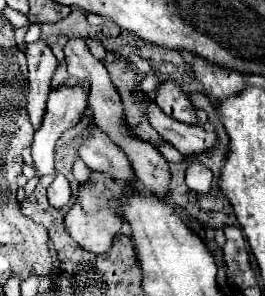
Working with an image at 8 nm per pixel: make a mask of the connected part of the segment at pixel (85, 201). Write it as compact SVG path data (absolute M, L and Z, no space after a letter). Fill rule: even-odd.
M92 173L90 181L86 185L80 185L78 197L64 217L66 231L80 247L84 247L96 255L102 255L112 247L112 237L116 237L116 233L122 231L124 221L118 217L116 209L110 207L110 195L116 195L120 191L122 191L120 183L112 181L112 177L108 177L104 173Z

